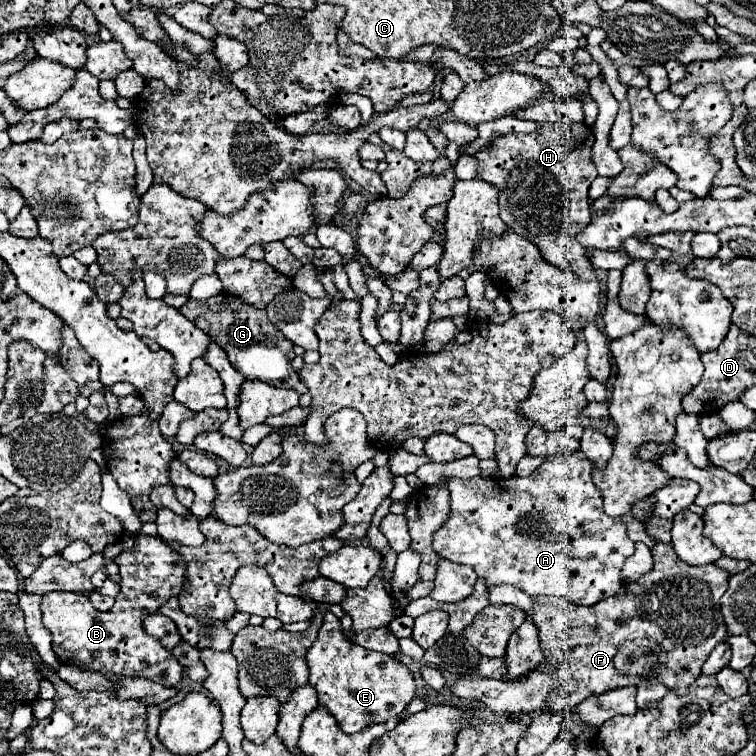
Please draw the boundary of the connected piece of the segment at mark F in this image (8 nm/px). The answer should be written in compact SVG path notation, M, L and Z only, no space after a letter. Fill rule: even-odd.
M656 541L652 547L654 569L642 575L638 581L624 585L616 595L584 607L556 597L534 597L534 623L544 649L544 659L556 671L562 681L560 693L552 699L550 711L566 713L592 695L618 689L622 685L638 685L644 677L658 677L664 687L678 695L688 695L690 685L700 675L704 659L726 637L724 619L720 615L720 597L728 587L728 573L716 565L690 567L676 559L670 543Z

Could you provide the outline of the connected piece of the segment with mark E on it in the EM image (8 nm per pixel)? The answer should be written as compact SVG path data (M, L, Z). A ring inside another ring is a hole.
M326 613L318 639L306 653L306 661L310 667L310 685L318 693L318 703L336 717L338 727L348 735L400 715L414 699L416 685L412 673L402 663L392 661L390 655L368 651L346 641L340 621L332 613Z

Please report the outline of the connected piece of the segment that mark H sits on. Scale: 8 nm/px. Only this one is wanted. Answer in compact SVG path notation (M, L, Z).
M540 123L540 127L532 133L508 133L500 135L486 151L478 151L474 157L478 161L478 179L492 183L498 191L500 219L508 225L510 231L530 239L542 253L542 257L558 267L568 267L568 271L576 271L580 277L598 279L588 257L584 255L584 247L576 241L576 235L590 223L590 203L588 203L588 187L596 177L596 167L592 161L592 145L594 135L592 129L584 123Z

